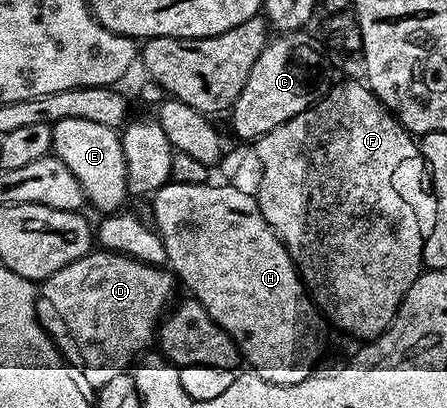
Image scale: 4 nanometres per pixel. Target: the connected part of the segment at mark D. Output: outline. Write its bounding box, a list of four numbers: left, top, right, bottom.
[42,248,173,371]

